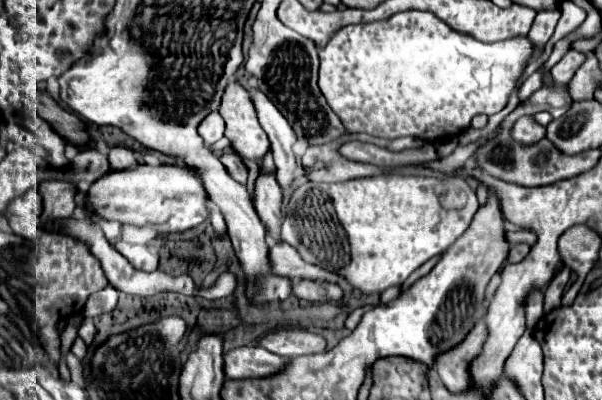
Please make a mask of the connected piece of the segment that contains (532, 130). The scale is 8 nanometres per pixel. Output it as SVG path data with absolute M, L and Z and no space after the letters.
M525 115L515 121L515 125L511 129L511 137L513 137L513 141L529 147L533 143L539 143L545 137L545 127L535 123L531 115Z

